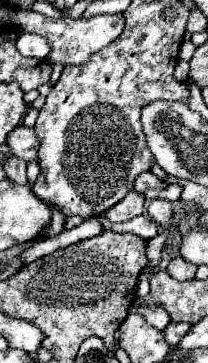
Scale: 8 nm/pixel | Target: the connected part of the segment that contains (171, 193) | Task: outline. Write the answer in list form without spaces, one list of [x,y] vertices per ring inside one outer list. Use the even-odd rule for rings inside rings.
[[[171,184],[166,189],[156,190],[149,189],[143,192],[147,201],[155,199],[163,199],[169,202],[174,202],[180,199],[182,188],[178,184]]]

